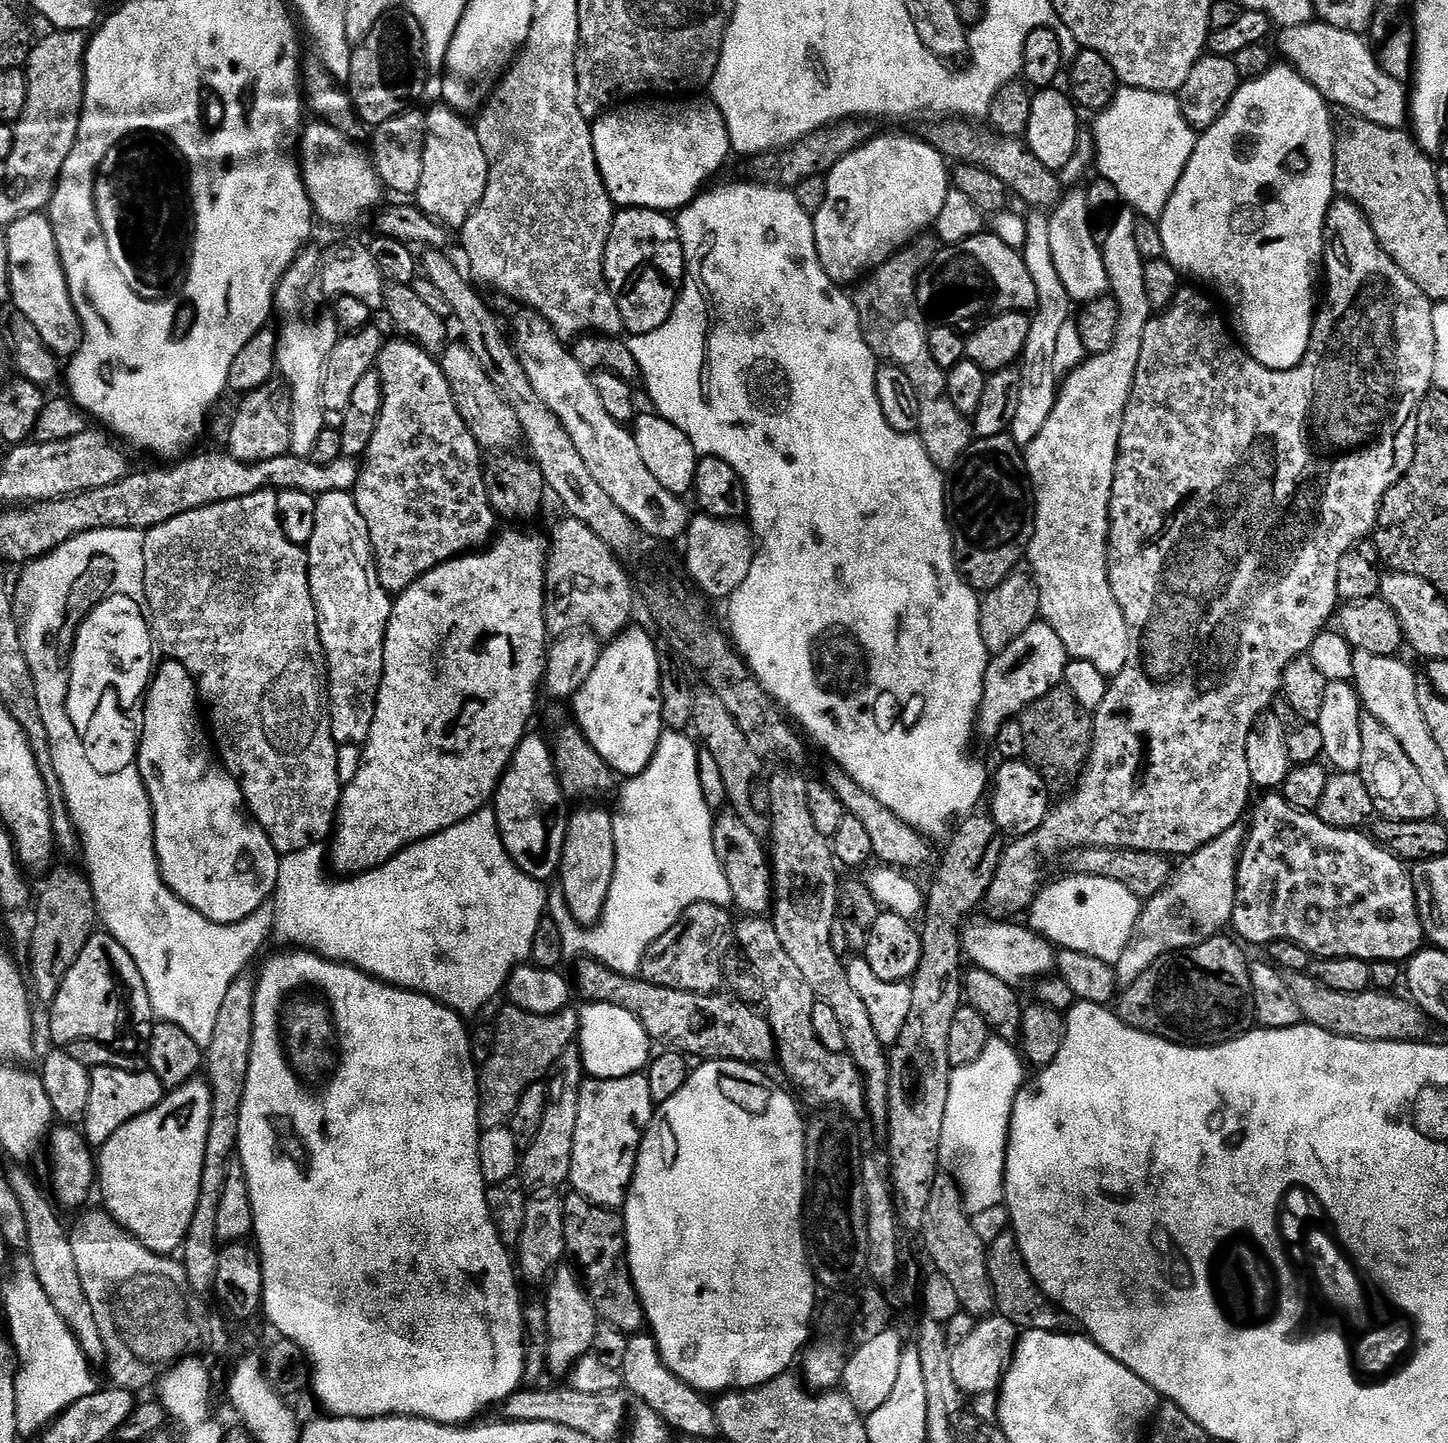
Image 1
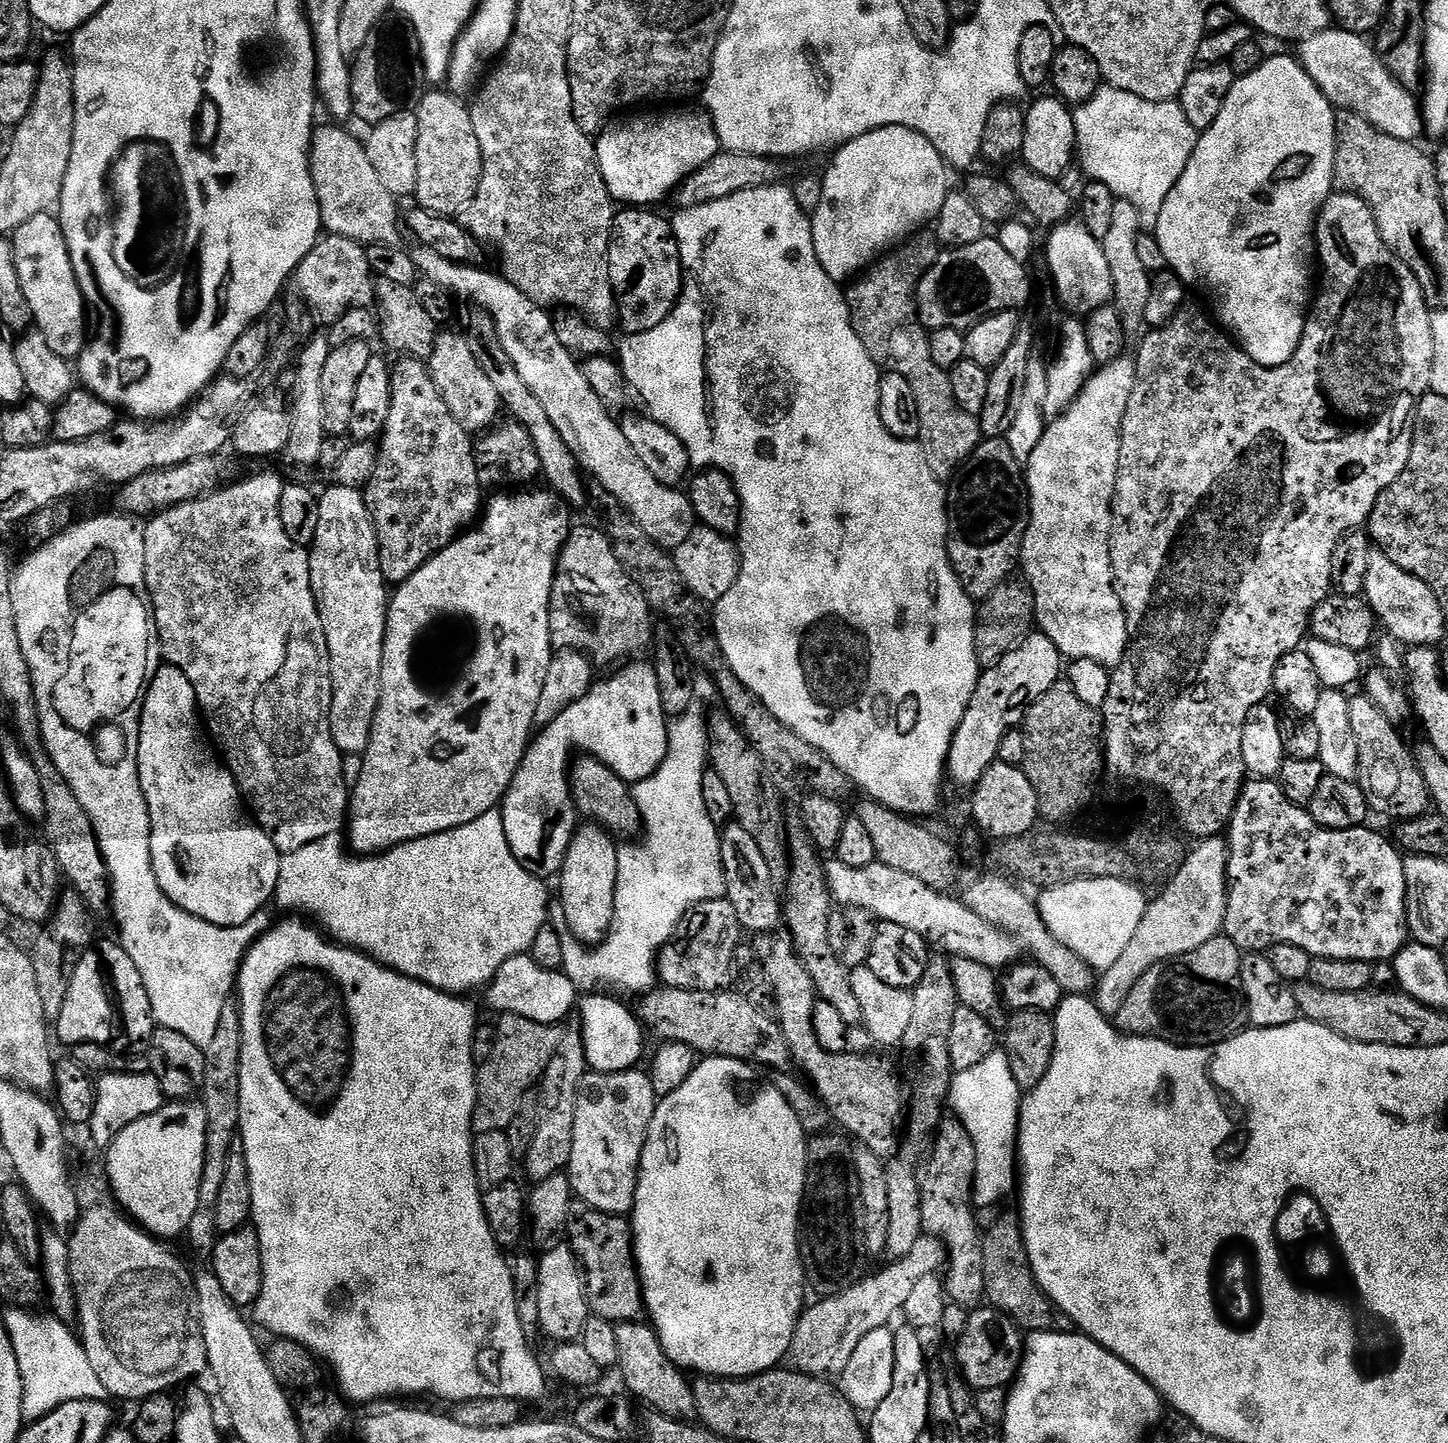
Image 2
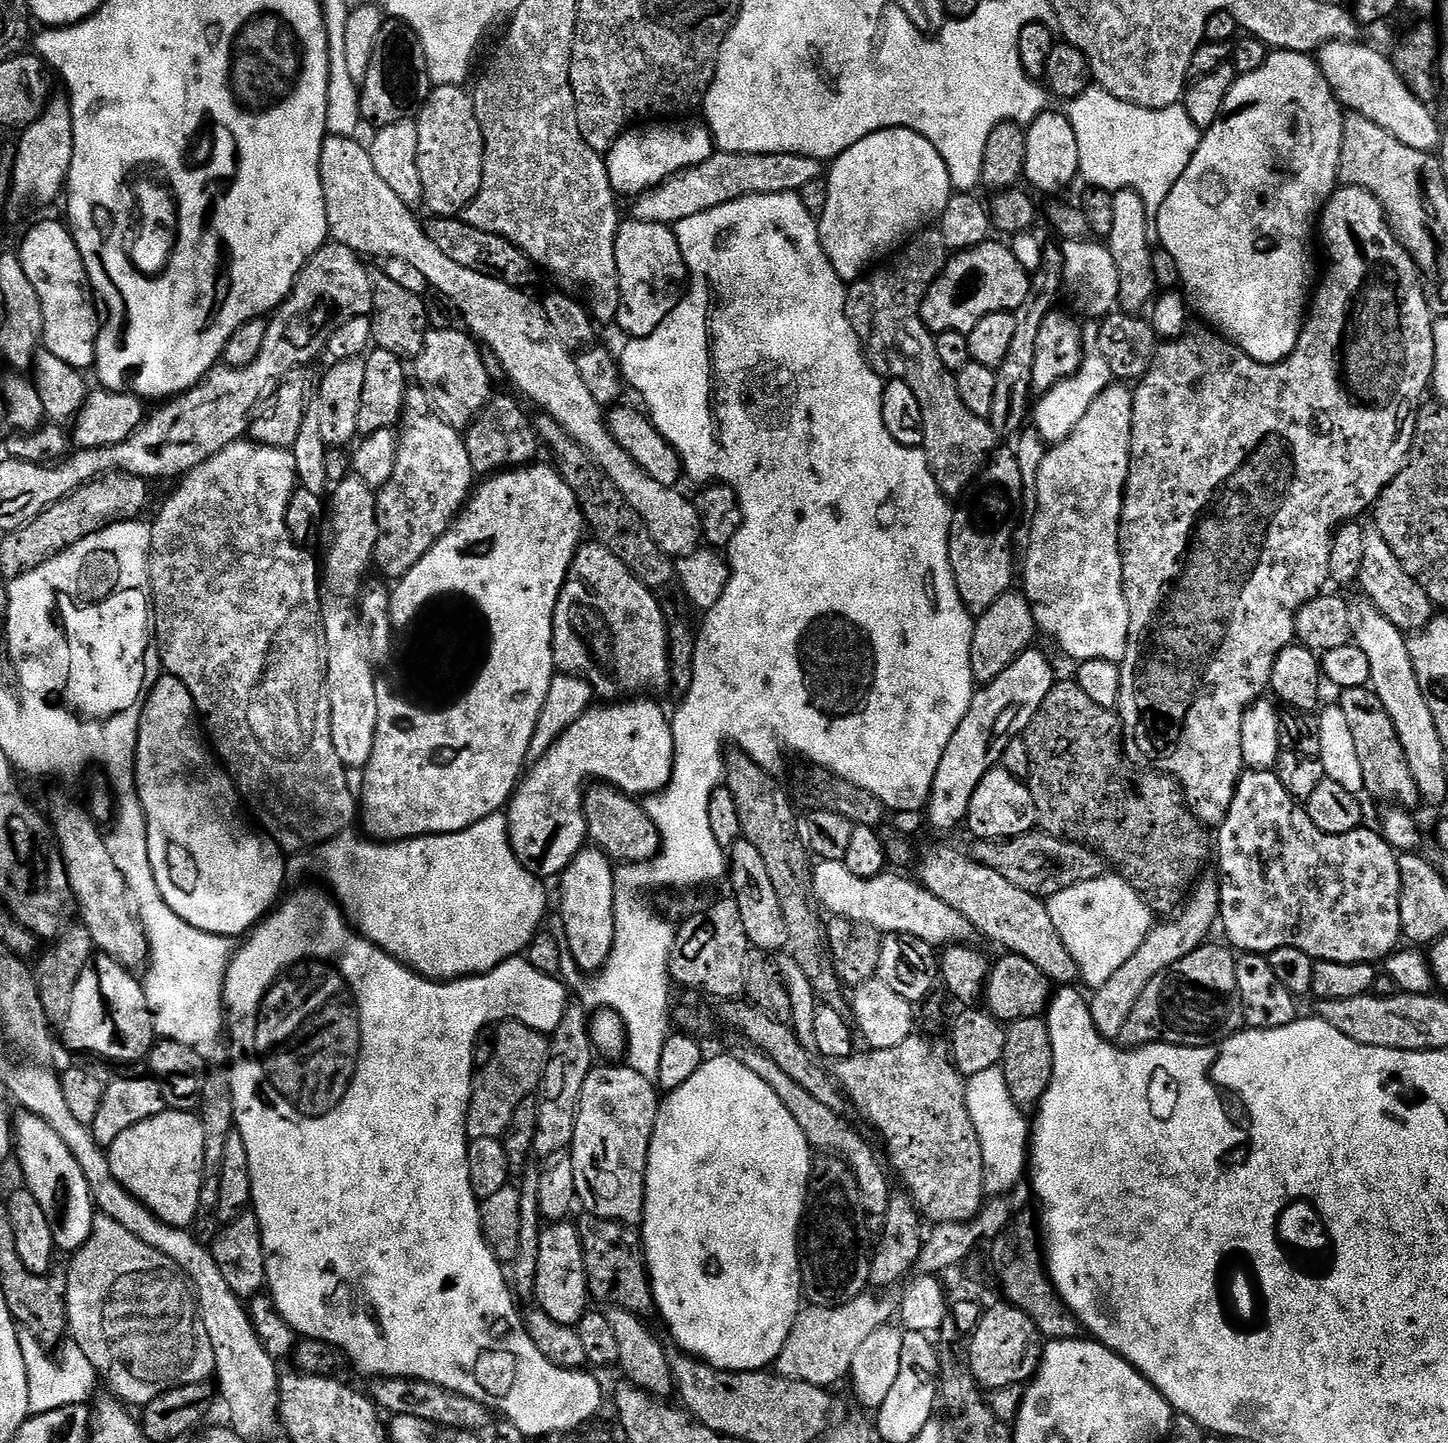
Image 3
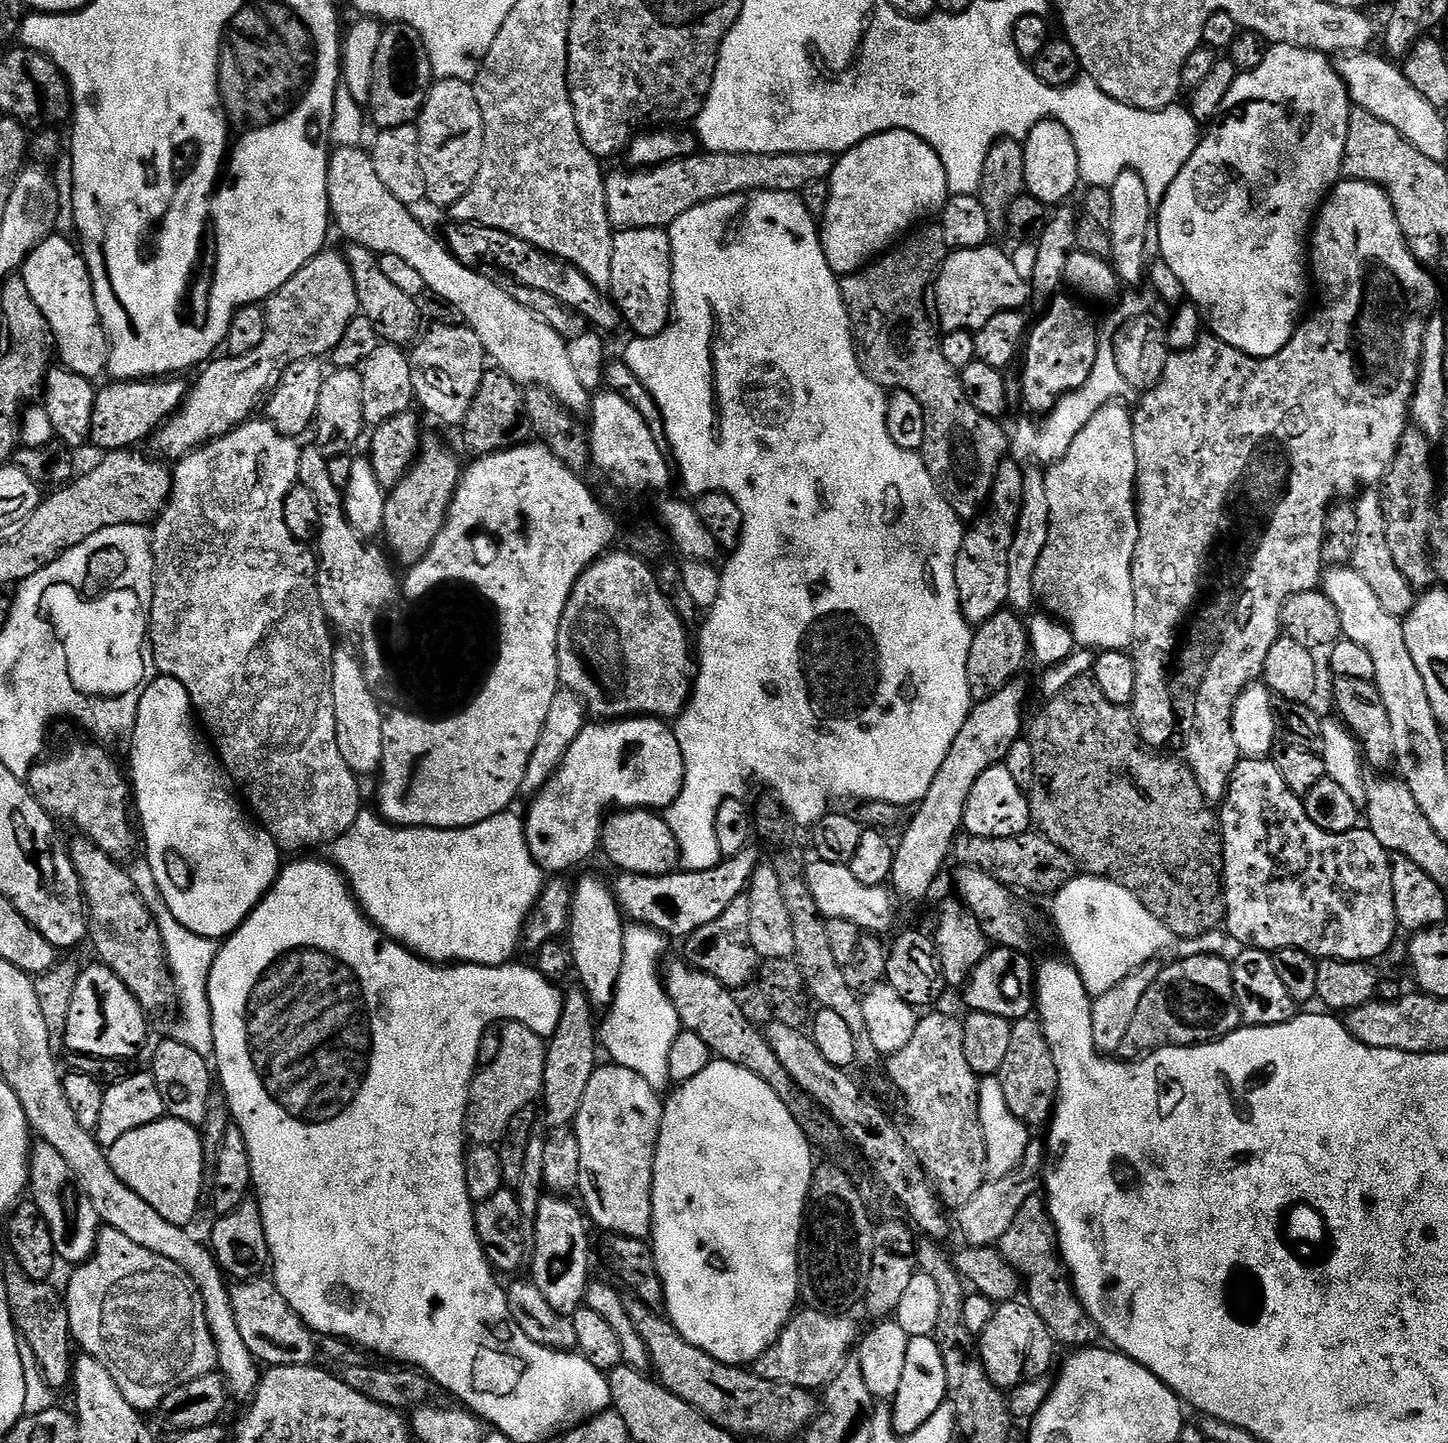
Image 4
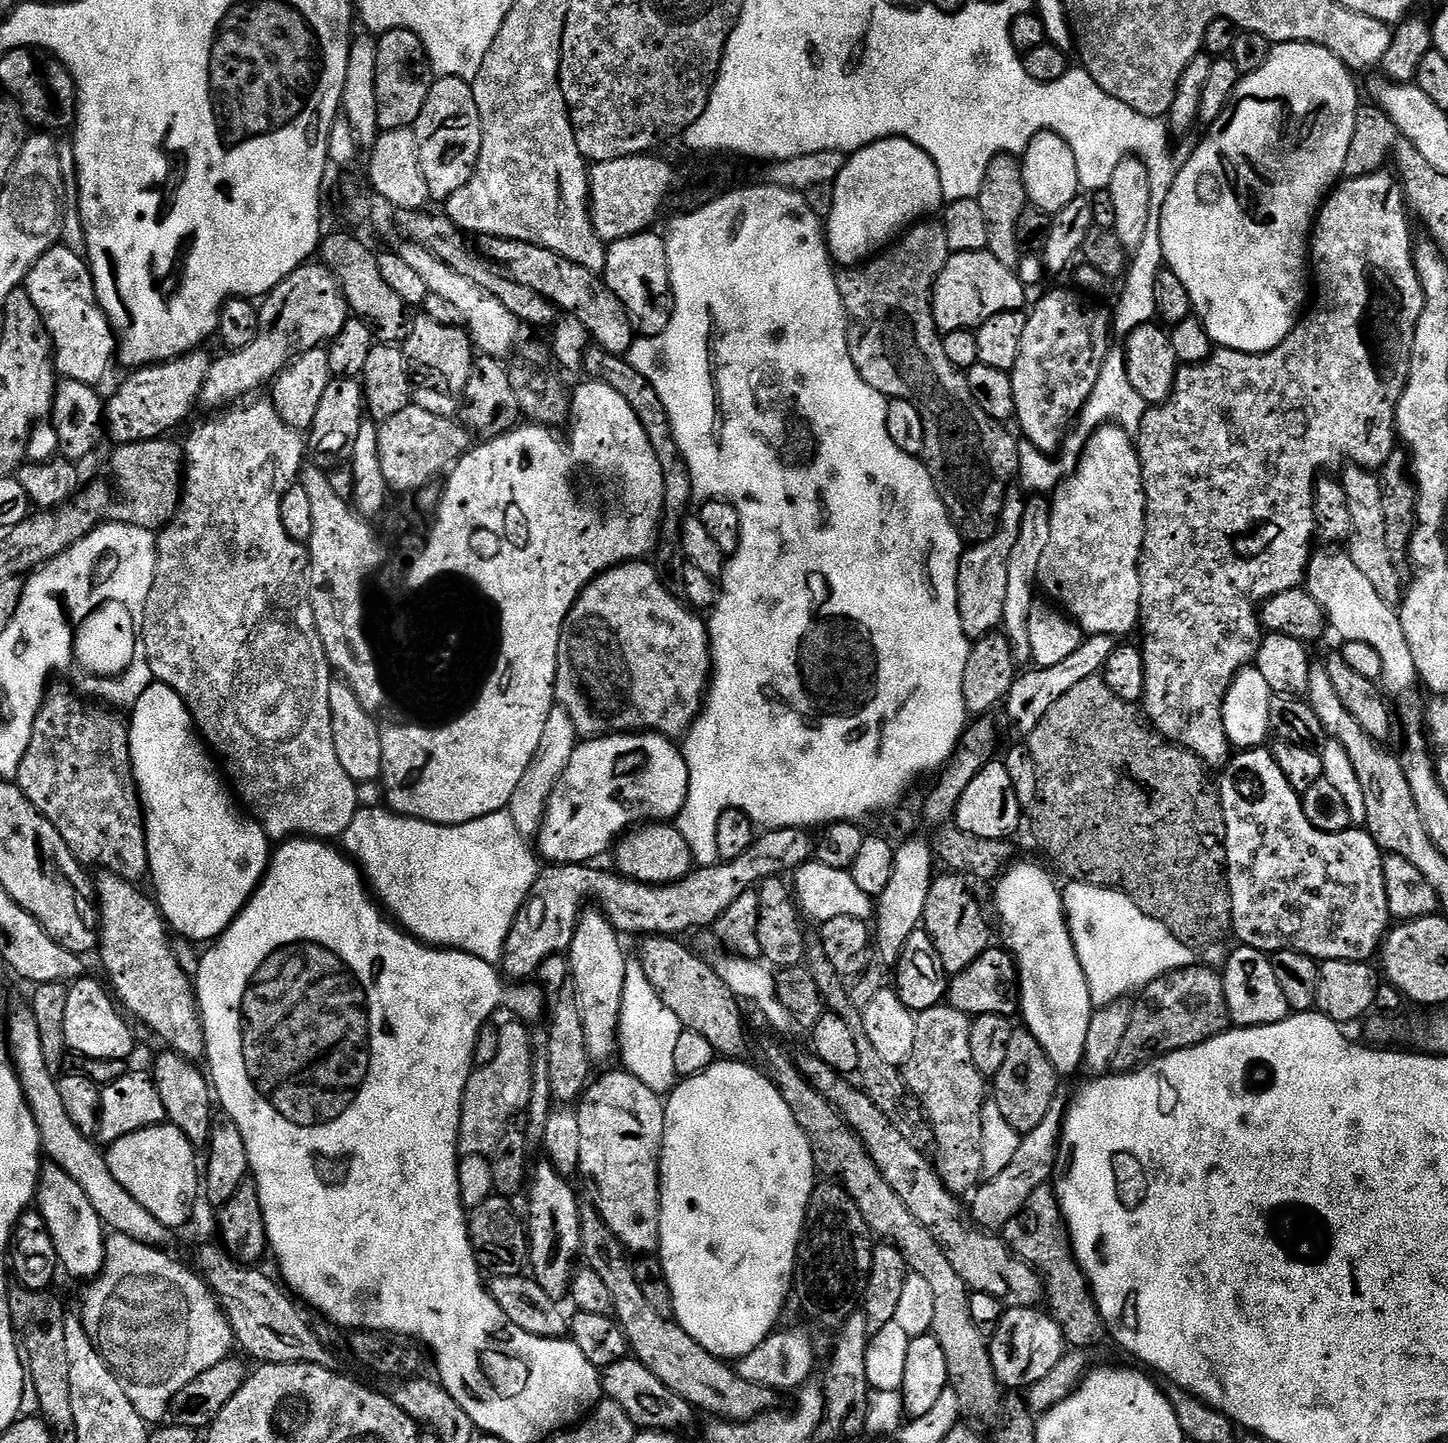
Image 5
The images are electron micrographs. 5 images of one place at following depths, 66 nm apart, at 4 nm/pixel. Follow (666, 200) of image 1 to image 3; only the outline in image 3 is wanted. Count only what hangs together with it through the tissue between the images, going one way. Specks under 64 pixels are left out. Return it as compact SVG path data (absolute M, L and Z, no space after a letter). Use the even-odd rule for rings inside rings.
M672 118L667 122L644 122L629 127L616 137L606 153L608 177L617 193L639 194L657 188L667 178L706 162L714 151L712 131L696 118Z

